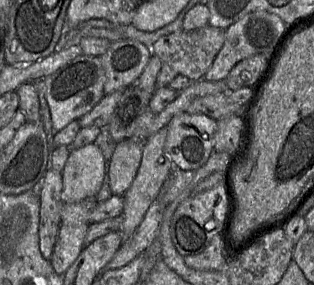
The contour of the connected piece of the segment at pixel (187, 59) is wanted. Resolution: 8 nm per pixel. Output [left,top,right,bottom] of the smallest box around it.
[151,24,225,89]

